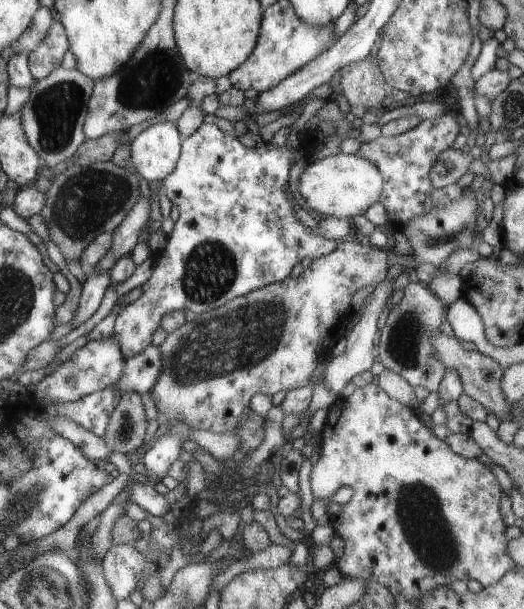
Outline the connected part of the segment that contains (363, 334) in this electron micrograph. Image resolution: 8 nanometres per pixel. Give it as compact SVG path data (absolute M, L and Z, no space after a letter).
M385 279L379 285L376 285L376 289L370 293L370 303L366 305L364 313L359 316L359 321L356 326L346 337L347 347L343 355L333 356L328 362L328 367L326 371L326 385L339 396L339 392L346 386L346 384L351 381L358 373L377 369L377 353L376 353L376 342L378 339L378 320L383 308L386 306L386 302L393 295L395 281L389 281Z

